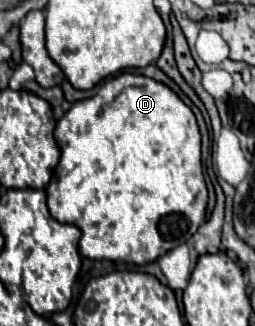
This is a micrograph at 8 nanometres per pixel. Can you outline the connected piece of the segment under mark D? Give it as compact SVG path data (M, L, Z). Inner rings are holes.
M134 73L108 79L94 97L72 105L56 123L54 139L62 155L46 187L48 209L56 221L72 223L82 231L78 249L84 257L146 265L198 231L208 201L200 161L200 129L190 107L164 83Z

